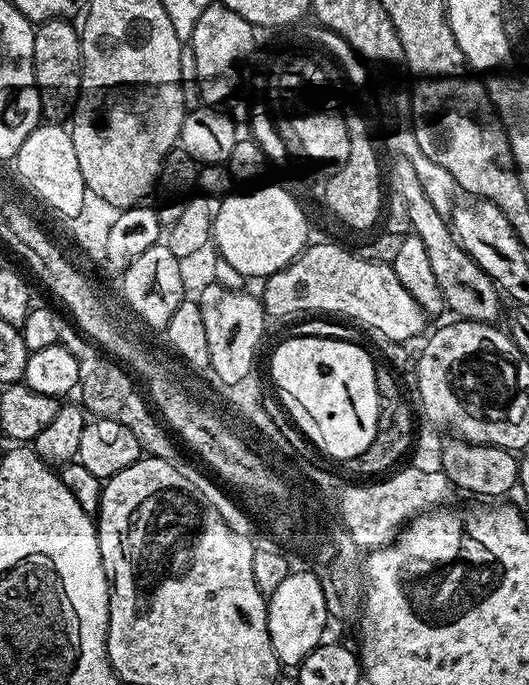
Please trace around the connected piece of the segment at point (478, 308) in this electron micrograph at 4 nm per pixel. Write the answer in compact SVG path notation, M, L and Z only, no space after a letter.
M403 158L397 159L397 161L397 164L392 168L393 177L391 179L398 186L399 193L403 193L403 198L407 203L411 231L418 238L422 238L422 242L426 245L426 254L430 257L430 270L434 270L434 278L438 278L438 290L442 290L442 298L447 311L449 313L451 311L456 312L452 314L455 314L462 320L477 320L483 324L499 321L500 298L502 299L500 288L497 287L495 281L485 274L478 262L472 260L471 255L454 235L449 221L444 216L438 214L438 210L434 210L434 206L430 206L430 198L426 198L426 194L422 191L422 182L418 182L418 174L414 174L412 163Z

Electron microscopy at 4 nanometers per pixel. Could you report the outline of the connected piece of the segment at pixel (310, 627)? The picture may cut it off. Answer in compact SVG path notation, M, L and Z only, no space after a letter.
M309 570L289 571L282 582L267 597L268 633L274 646L274 654L280 659L281 665L298 666L314 649L320 647L325 639L324 627L330 624L326 598L323 597L322 586L318 578Z

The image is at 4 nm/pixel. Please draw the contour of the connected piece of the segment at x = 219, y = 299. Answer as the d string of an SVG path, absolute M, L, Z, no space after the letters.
M208 282L198 295L202 323L206 326L206 338L210 341L210 368L216 371L217 378L224 386L253 375L252 363L256 360L256 351L264 336L264 305L259 295L251 296L249 292Z

